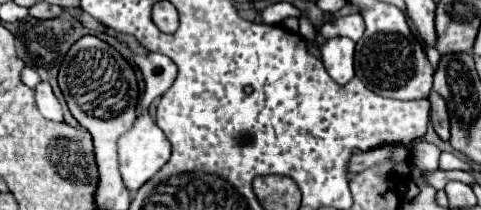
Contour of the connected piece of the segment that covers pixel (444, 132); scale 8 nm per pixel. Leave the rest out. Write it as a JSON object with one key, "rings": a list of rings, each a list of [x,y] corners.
{"rings":[[[430,92],[428,100],[432,104],[432,116],[430,116],[432,126],[442,140],[448,140],[450,138],[450,120],[448,120],[448,112],[446,112],[446,102],[436,92]]]}

